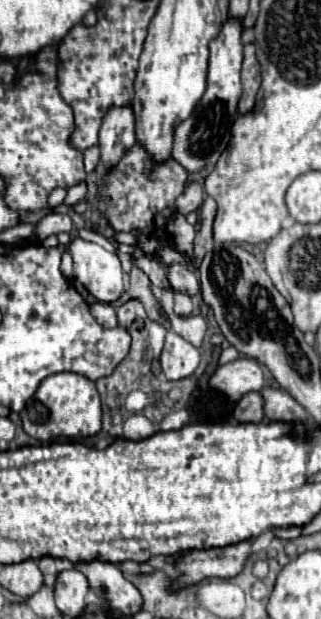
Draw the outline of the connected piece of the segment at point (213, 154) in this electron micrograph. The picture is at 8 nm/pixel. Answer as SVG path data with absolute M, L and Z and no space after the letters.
M228 18L228 22L222 26L222 32L218 34L218 38L214 38L210 44L208 88L206 88L204 96L200 98L198 106L194 108L192 116L188 120L184 120L180 126L176 126L172 156L190 174L214 168L222 150L226 150L226 146L230 142L230 132L232 132L232 124L238 114L238 100L242 94L240 68L242 68L244 56L242 56L240 34L242 34L242 24L234 18Z

